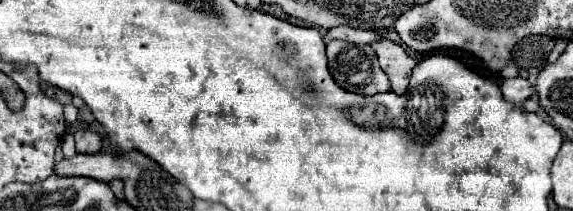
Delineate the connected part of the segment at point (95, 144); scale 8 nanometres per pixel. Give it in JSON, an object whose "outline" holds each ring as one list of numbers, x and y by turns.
{"outline":[[77,130,75,142,77,142,77,152,81,154,95,154,101,150,101,138,91,130]]}

